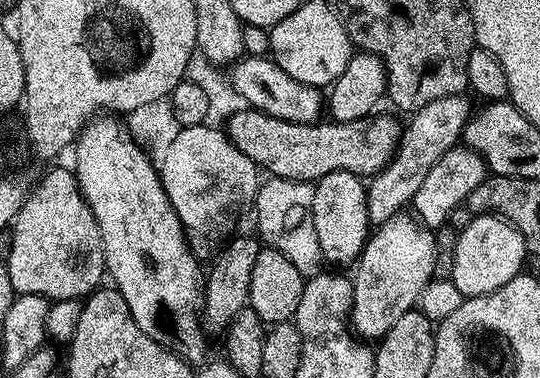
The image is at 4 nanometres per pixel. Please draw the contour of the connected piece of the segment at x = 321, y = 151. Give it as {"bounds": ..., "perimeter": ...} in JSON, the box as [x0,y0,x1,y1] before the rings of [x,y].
{"bounds":[224,108,404,184],"perimeter":[[[243,108],[225,119],[224,129],[232,144],[236,144],[236,148],[240,148],[240,152],[244,152],[244,156],[253,160],[267,175],[313,184],[337,170],[373,176],[394,159],[404,126],[401,121],[398,123],[388,115],[380,114],[351,122],[319,120],[296,124],[259,110]]]}

